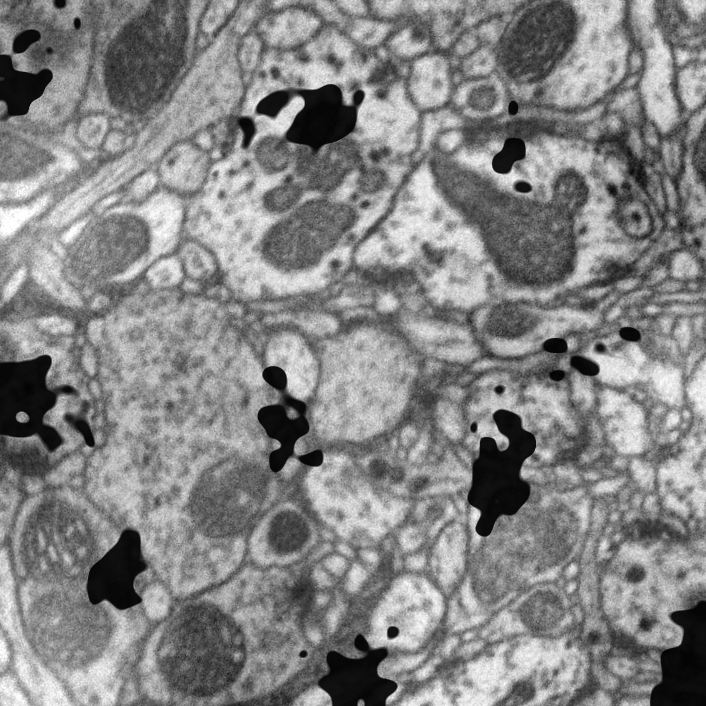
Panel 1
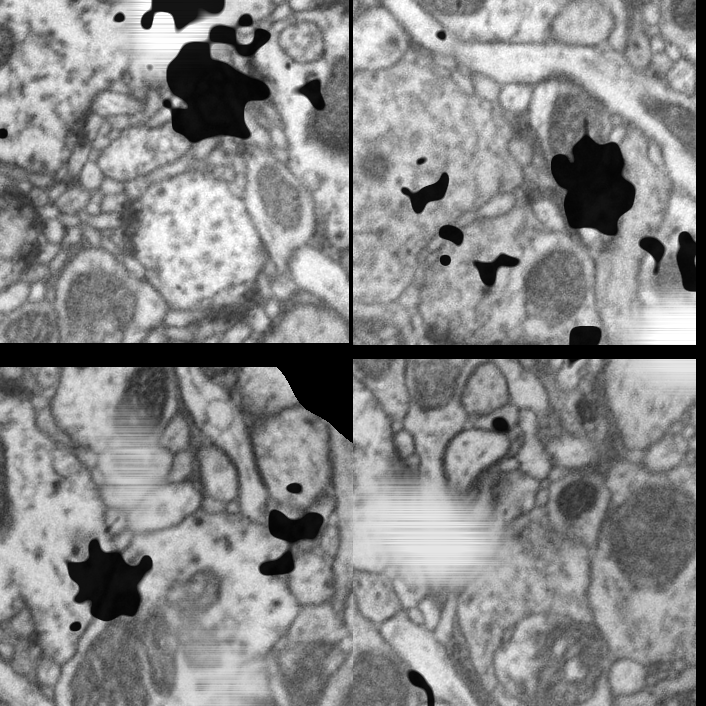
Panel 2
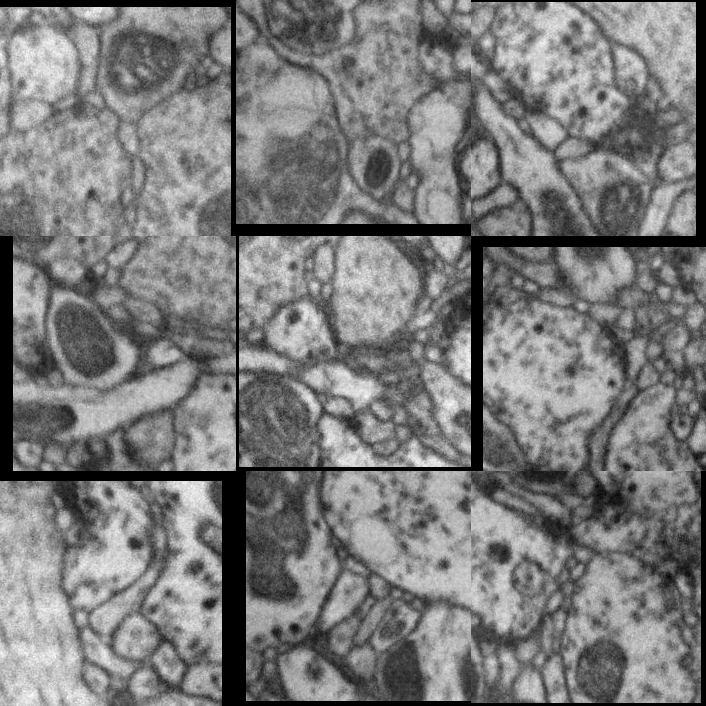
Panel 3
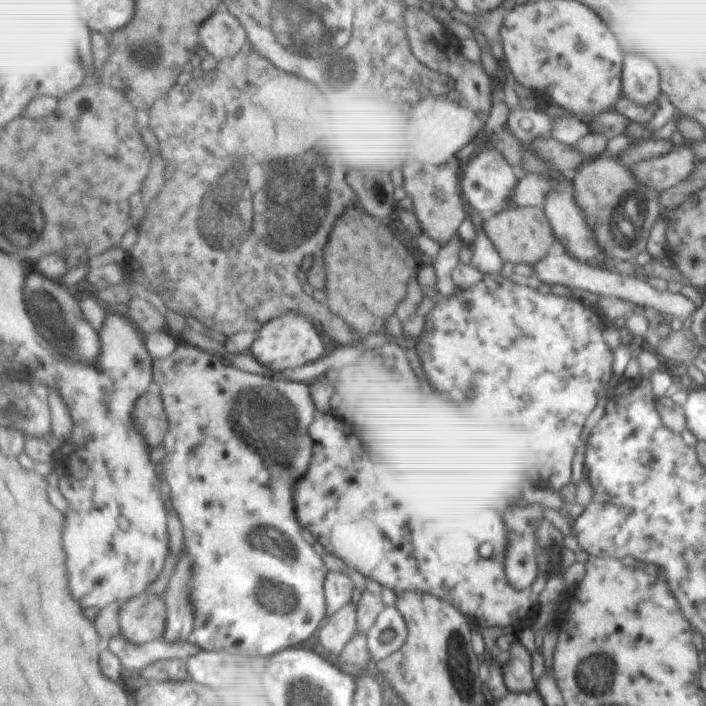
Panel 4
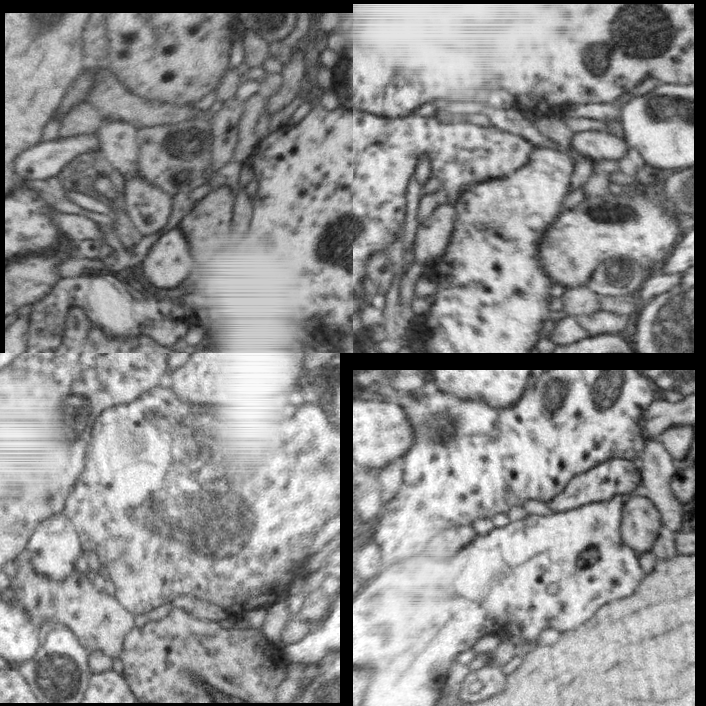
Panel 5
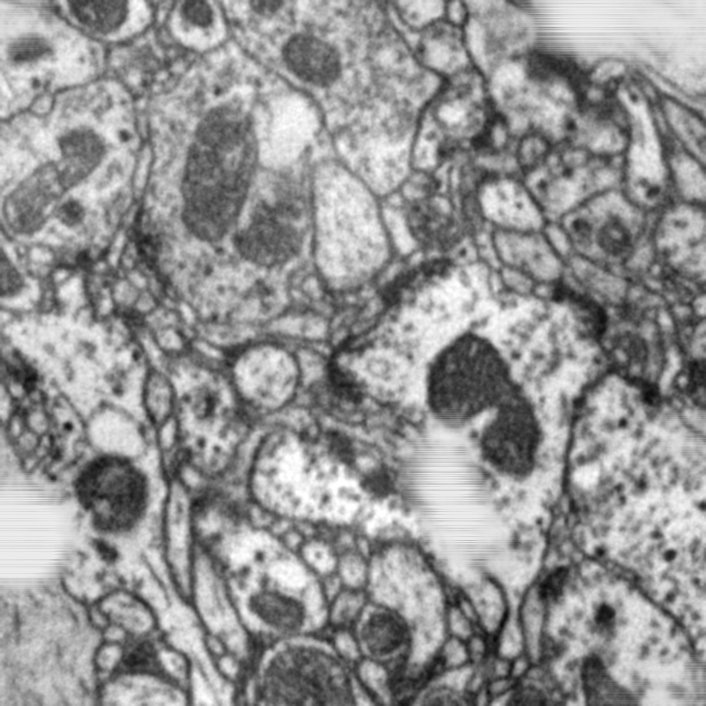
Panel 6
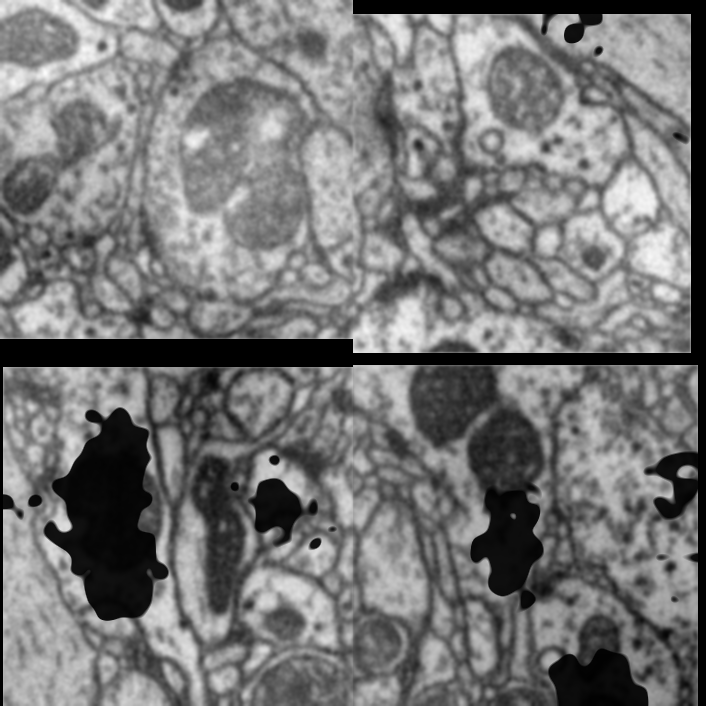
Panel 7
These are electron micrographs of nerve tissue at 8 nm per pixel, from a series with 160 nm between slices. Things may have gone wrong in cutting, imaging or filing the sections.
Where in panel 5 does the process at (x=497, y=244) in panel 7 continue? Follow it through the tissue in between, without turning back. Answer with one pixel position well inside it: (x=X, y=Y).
(x=170, y=258)

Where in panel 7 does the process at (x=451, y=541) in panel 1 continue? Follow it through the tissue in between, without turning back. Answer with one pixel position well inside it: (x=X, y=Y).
(x=507, y=270)

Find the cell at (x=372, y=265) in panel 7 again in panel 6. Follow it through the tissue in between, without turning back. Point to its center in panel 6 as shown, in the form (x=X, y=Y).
(x=403, y=239)

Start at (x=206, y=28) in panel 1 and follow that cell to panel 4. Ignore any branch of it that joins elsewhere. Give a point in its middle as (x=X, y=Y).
(x=136, y=657)

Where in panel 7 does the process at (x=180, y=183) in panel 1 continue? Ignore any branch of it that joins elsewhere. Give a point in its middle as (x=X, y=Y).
(x=166, y=396)

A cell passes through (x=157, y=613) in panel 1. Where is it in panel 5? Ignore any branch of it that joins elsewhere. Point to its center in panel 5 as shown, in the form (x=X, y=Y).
(x=56, y=545)

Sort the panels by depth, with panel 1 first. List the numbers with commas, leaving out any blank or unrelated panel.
1, 2, 3, 4, 5, 6, 7

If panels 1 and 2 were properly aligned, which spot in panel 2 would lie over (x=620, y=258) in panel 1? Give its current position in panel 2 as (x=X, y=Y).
(x=268, y=68)

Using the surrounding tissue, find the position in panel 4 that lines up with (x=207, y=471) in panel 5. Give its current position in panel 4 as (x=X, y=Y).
(x=262, y=204)

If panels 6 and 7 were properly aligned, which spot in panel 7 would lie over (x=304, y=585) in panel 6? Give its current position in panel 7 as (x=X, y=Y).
(x=307, y=599)

